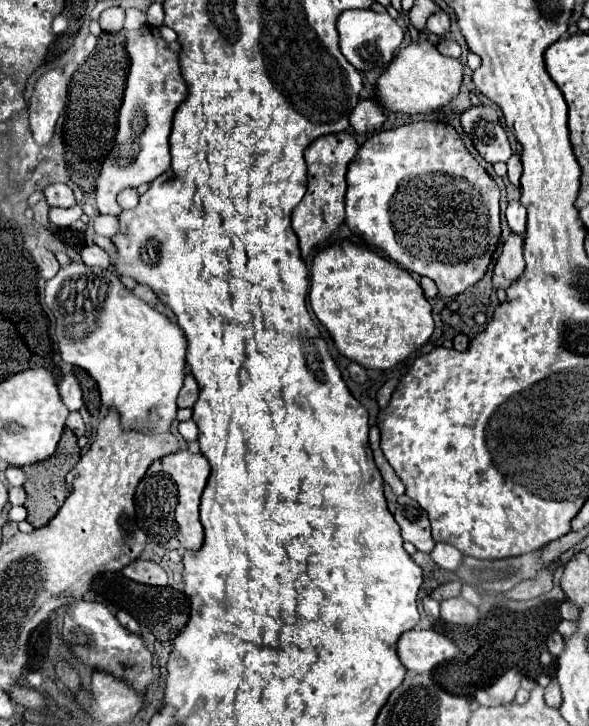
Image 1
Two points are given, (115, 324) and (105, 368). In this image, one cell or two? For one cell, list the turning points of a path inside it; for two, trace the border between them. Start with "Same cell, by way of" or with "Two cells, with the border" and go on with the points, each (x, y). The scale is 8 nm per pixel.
Same cell, by way of (114, 347)

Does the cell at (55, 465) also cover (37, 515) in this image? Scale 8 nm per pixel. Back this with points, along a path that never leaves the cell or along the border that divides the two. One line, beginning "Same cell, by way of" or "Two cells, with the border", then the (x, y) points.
Same cell, by way of (41, 489)

